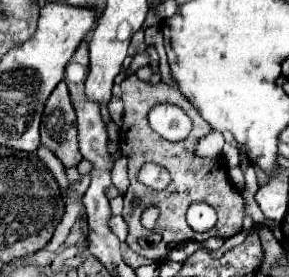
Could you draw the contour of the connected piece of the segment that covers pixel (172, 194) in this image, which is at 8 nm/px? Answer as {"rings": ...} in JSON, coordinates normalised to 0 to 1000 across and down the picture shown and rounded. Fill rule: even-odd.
{"rings":[[[471,271],[443,278],[422,292],[422,365],[429,365],[429,430],[443,422],[436,437],[436,466],[422,473],[422,495],[415,495],[415,545],[422,560],[443,567],[443,632],[450,632],[450,675],[429,704],[429,791],[436,805],[450,812],[450,841],[443,841],[443,892],[457,892],[471,913],[512,928],[512,935],[561,935],[567,928],[567,906],[581,913],[588,899],[602,899],[616,877],[630,870],[651,870],[651,863],[671,863],[671,870],[713,870],[727,856],[803,856],[810,841],[830,841],[837,834],[837,769],[844,769],[844,718],[837,704],[803,682],[796,668],[796,646],[789,646],[789,596],[782,581],[761,567],[740,567],[740,574],[713,574],[713,567],[692,567],[678,560],[678,523],[699,495],[713,495],[720,480],[734,480],[734,458],[685,415],[685,401],[588,307],[574,307],[567,292],[547,300],[547,307],[519,307],[505,292],[484,292]],[[540,372],[588,372],[588,379],[609,379],[623,386],[657,430],[664,430],[664,473],[657,487],[637,502],[637,509],[616,509],[616,516],[588,516],[574,502],[561,502],[540,473],[519,466],[512,451],[512,401],[540,379]],[[512,581],[533,581],[561,603],[574,603],[595,632],[595,661],[561,682],[561,690],[533,690],[491,661],[478,661],[471,632],[484,617],[484,603]],[[464,711],[484,718],[491,747],[478,762],[457,769],[457,726]],[[671,726],[706,726],[720,740],[734,740],[754,769],[754,798],[747,812],[713,834],[713,841],[678,841],[664,834],[664,819],[644,805],[644,762],[651,747],[671,733]],[[498,747],[547,747],[547,805],[540,805],[540,841],[554,841],[561,870],[533,892],[491,892],[478,877],[478,805],[484,791],[471,783]]]}

